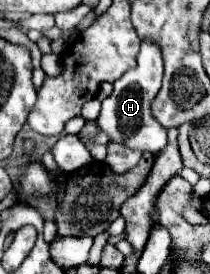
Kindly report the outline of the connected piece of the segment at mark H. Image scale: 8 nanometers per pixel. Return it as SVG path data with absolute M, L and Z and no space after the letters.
M143 39L135 69L129 69L121 79L117 79L113 83L115 87L113 93L101 103L101 115L97 123L111 137L111 141L149 153L159 153L167 145L167 129L161 127L151 115L151 101L161 89L161 77L163 77L161 49L153 41Z

